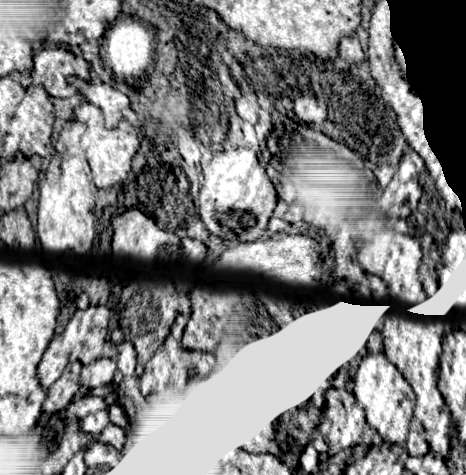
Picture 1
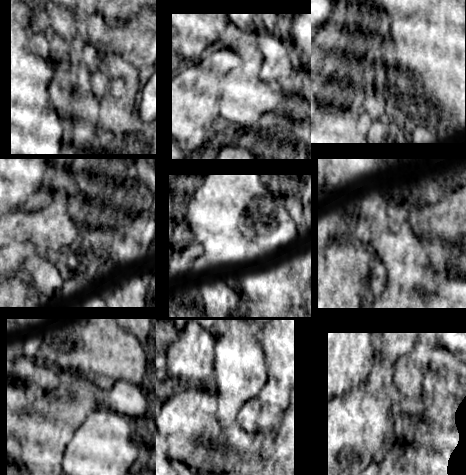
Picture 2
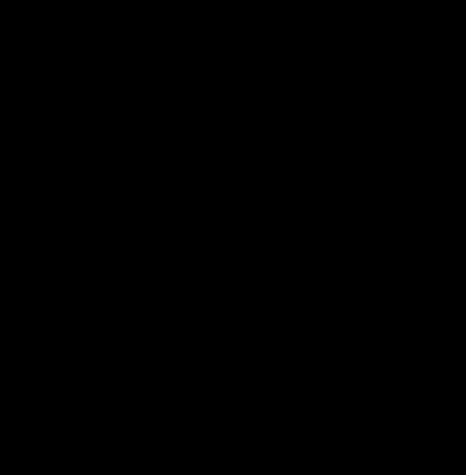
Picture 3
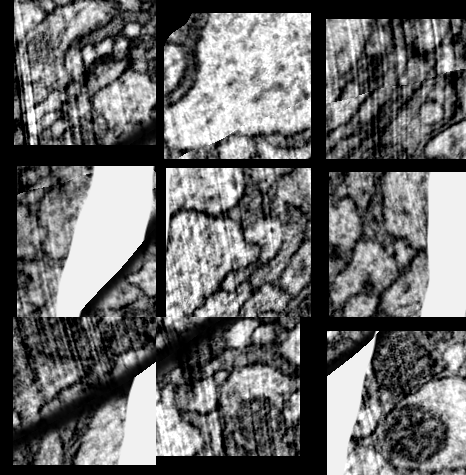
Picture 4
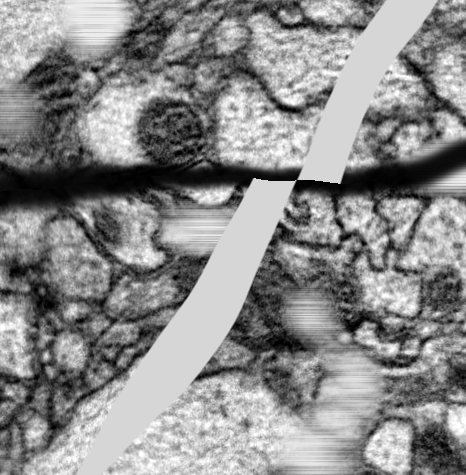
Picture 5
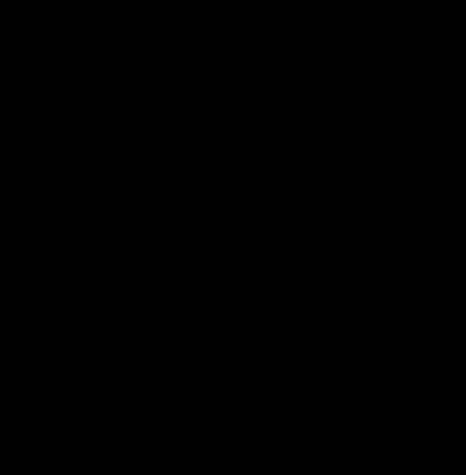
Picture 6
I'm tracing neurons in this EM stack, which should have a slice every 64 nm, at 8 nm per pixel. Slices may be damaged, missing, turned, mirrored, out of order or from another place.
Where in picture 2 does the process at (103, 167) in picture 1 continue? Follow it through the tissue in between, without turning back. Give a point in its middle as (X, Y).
(245, 97)

